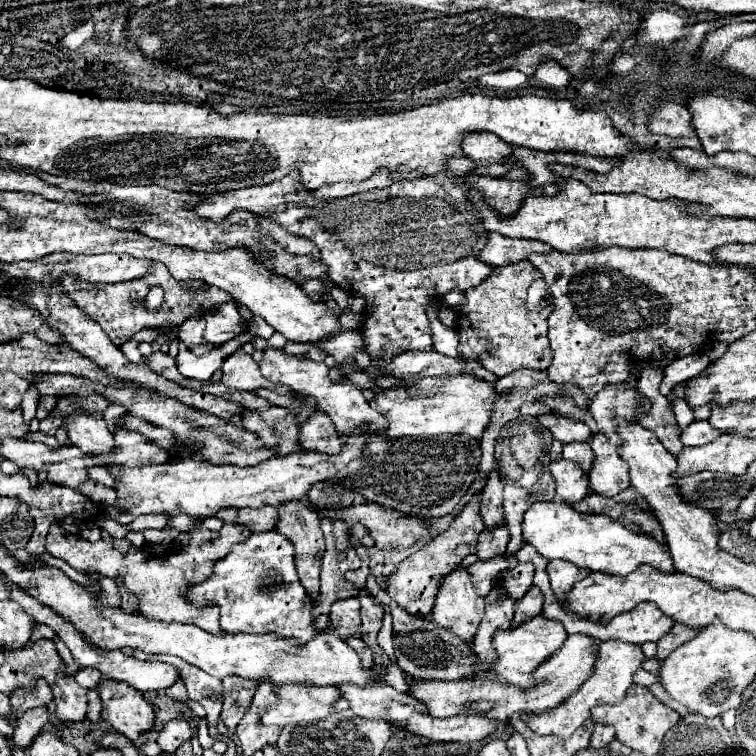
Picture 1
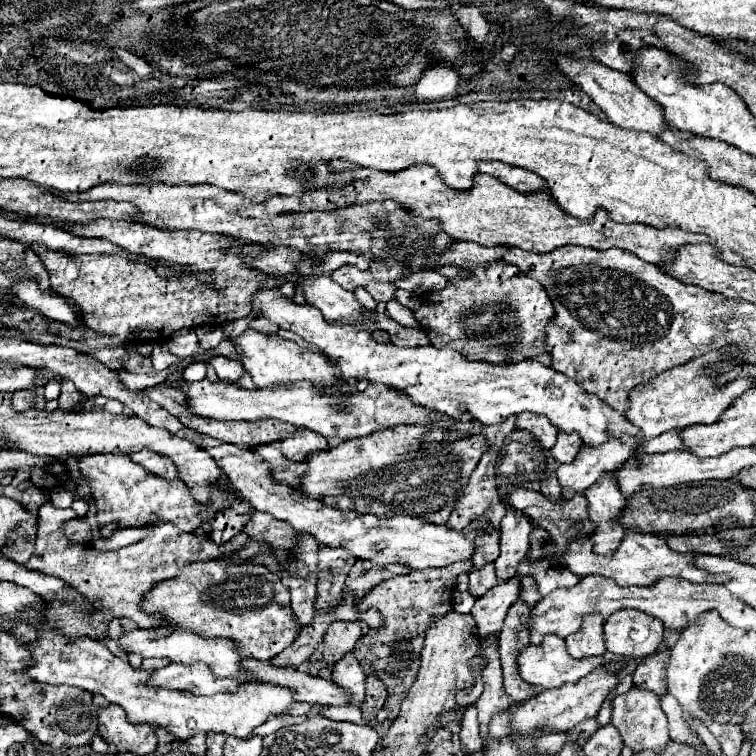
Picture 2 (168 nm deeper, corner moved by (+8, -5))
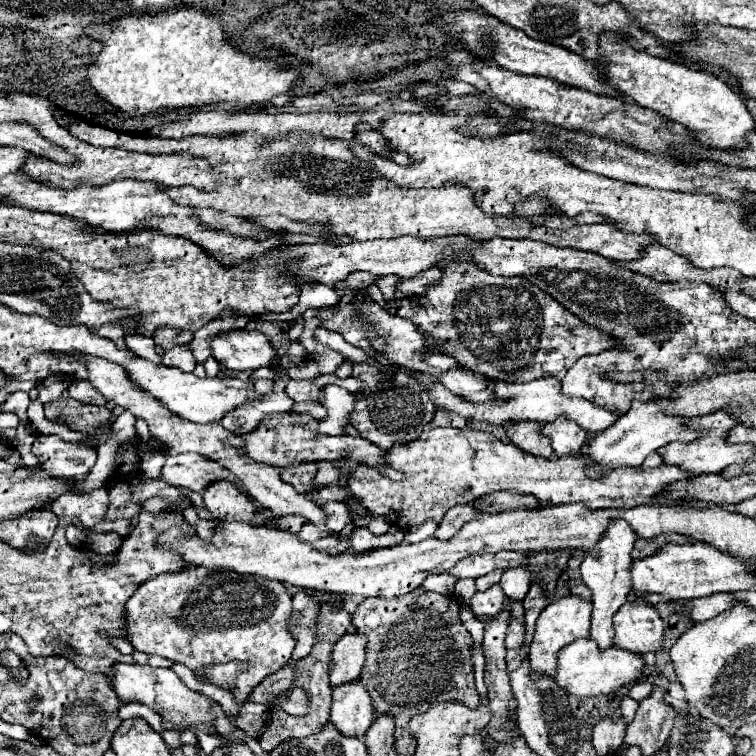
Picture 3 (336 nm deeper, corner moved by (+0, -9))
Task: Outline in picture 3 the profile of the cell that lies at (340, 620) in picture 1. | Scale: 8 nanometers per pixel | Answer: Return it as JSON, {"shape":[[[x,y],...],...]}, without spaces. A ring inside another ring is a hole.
{"shape":[[[354,632],[344,634],[332,648],[332,666],[330,666],[330,684],[340,686],[346,680],[358,680],[364,664],[364,646],[368,636]]]}

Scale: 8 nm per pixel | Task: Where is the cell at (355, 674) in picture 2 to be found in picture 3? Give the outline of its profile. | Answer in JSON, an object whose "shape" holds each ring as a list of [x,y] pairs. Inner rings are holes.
{"shape":[[[360,680],[336,686],[332,692],[330,720],[346,736],[362,738],[374,722],[374,706],[370,694]]]}

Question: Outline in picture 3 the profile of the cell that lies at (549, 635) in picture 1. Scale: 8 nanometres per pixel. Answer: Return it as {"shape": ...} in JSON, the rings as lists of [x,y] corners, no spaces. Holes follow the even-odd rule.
{"shape":[[[586,638],[586,640],[576,640],[558,652],[558,666],[556,666],[556,672],[552,678],[566,692],[586,698],[586,696],[610,694],[610,692],[618,690],[620,686],[634,682],[640,676],[642,668],[644,668],[642,656],[636,656],[636,654],[616,648],[616,646],[600,652],[596,648],[596,642]]]}

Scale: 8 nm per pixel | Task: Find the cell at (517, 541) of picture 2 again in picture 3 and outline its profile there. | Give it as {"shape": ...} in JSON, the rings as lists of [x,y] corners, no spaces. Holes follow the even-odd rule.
{"shape":[[[514,566],[504,570],[500,586],[510,600],[522,600],[530,588],[532,572],[528,566]]]}

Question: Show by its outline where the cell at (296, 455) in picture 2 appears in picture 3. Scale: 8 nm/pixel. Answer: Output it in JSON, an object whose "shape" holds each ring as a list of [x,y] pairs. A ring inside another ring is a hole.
{"shape":[[[302,462],[302,464],[294,464],[294,466],[286,466],[282,470],[282,480],[288,480],[298,492],[306,494],[308,488],[312,488],[310,482],[312,482],[316,470],[318,470],[318,462]]]}

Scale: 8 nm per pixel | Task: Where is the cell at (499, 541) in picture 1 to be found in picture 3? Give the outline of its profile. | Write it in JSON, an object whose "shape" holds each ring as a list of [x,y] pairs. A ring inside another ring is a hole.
{"shape":[[[494,584],[486,592],[476,592],[470,600],[470,608],[478,618],[494,616],[504,608],[504,598],[506,594],[502,592],[500,584]]]}

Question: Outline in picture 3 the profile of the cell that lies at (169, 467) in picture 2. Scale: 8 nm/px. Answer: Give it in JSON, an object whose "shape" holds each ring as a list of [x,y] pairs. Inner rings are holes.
{"shape":[[[196,452],[168,454],[160,472],[162,482],[178,488],[188,488],[192,492],[202,492],[206,484],[220,478],[228,478],[236,482],[236,476],[232,476],[226,468],[220,468],[220,464]]]}

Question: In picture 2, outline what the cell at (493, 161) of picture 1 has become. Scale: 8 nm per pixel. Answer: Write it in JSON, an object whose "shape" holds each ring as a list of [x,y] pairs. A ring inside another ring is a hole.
{"shape":[[[480,162],[480,172],[490,174],[494,178],[498,178],[500,182],[508,184],[510,188],[518,190],[520,194],[532,194],[538,190],[550,192],[548,184],[544,184],[544,180],[540,180],[540,176],[524,170],[524,168],[516,168],[510,164],[500,164],[500,162]]]}

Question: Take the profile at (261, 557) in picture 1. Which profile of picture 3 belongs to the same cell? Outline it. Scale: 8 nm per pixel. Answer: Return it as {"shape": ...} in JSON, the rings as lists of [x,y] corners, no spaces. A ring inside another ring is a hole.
{"shape":[[[206,568],[182,570],[178,574],[160,574],[148,578],[142,588],[138,588],[126,602],[128,638],[132,636],[130,642],[136,650],[186,664],[192,672],[208,664],[242,660],[244,668],[238,675],[238,682],[232,692],[238,702],[244,702],[258,682],[290,662],[296,644],[288,624],[292,618],[290,600],[292,598],[288,596],[288,588],[284,582],[260,578],[254,574],[240,576],[234,572],[208,572]]]}

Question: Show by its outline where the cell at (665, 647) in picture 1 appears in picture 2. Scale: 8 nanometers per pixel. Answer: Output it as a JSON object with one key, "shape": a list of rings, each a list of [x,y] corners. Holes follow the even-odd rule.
{"shape":[[[660,650],[648,658],[644,658],[642,664],[638,664],[634,672],[634,686],[636,688],[648,688],[650,692],[656,692],[656,696],[664,696],[668,692],[666,688],[666,666],[668,666],[670,652]]]}

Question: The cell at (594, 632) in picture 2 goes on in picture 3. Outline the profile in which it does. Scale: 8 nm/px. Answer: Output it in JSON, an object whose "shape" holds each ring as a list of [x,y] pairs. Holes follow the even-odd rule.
{"shape":[[[612,520],[606,528],[606,532],[600,536],[600,542],[586,552],[584,562],[580,564],[582,570],[582,580],[584,584],[592,590],[592,626],[590,626],[590,638],[598,644],[600,650],[610,648],[614,642],[614,628],[612,628],[612,616],[616,614],[616,610],[628,600],[628,596],[632,594],[632,586],[630,586],[630,576],[628,576],[628,568],[632,564],[632,548],[636,542],[636,532],[628,526],[626,520]]]}

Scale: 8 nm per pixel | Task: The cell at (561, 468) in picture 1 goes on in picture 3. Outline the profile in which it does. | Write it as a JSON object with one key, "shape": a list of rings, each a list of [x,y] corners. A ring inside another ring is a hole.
{"shape":[[[654,398],[648,402],[632,402],[630,410],[624,416],[620,416],[616,420],[616,424],[612,424],[610,428],[606,428],[604,432],[600,432],[596,438],[590,440],[590,452],[586,456],[592,464],[588,464],[584,468],[586,476],[600,478],[600,476],[606,476],[608,472],[612,472],[614,468],[620,468],[620,466],[638,468],[650,452],[654,452],[654,450],[658,450],[658,448],[662,448],[674,440],[692,442],[692,440],[704,436],[704,430],[688,428],[686,418],[668,414],[666,408],[670,404],[672,404],[672,400],[668,400],[668,398],[660,398],[660,400]]]}

